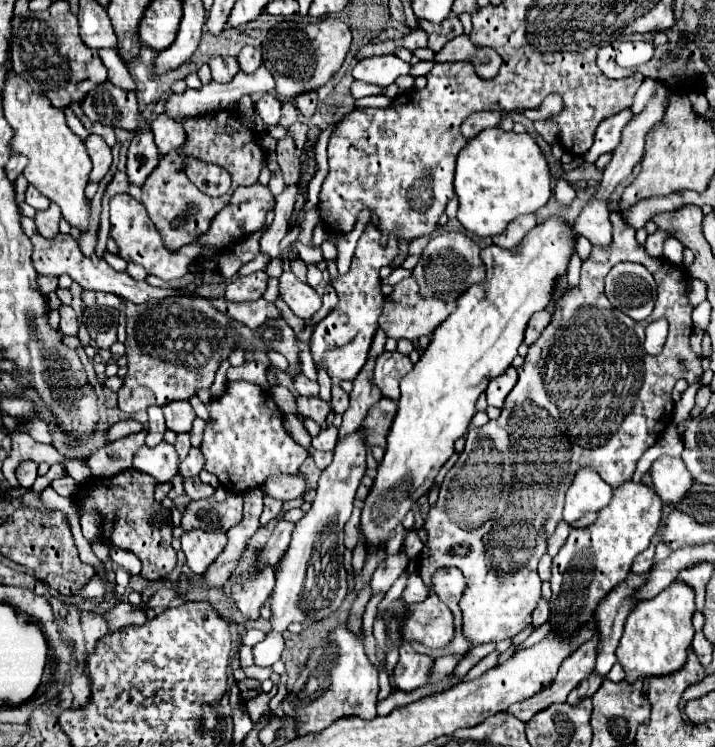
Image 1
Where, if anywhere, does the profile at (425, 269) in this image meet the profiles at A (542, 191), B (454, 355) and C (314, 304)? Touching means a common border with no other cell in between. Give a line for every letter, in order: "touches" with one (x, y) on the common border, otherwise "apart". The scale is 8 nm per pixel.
A: touches (466, 232)
B: touches (484, 278)
C: apart

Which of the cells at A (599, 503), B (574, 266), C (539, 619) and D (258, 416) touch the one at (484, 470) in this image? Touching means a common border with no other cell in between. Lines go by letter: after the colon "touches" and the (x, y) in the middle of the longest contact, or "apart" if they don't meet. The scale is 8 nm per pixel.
A: touches (572, 480)
B: touches (580, 275)
C: touches (533, 609)
D: apart

